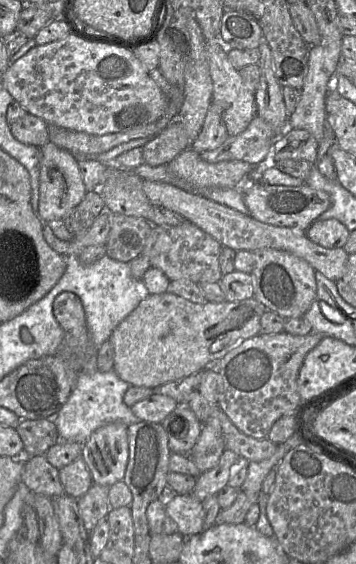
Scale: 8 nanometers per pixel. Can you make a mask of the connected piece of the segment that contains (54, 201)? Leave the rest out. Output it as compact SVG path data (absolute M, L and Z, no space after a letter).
M50 141L39 149L41 161L38 215L40 219L46 222L62 220L83 200L87 192L78 161L69 151L59 148Z

